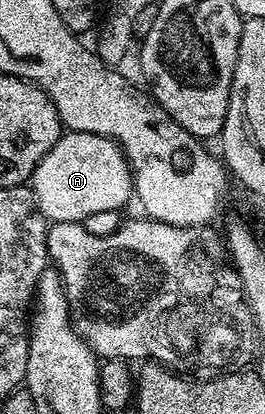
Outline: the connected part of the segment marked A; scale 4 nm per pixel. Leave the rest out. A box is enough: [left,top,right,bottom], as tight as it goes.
[29,131,133,223]

